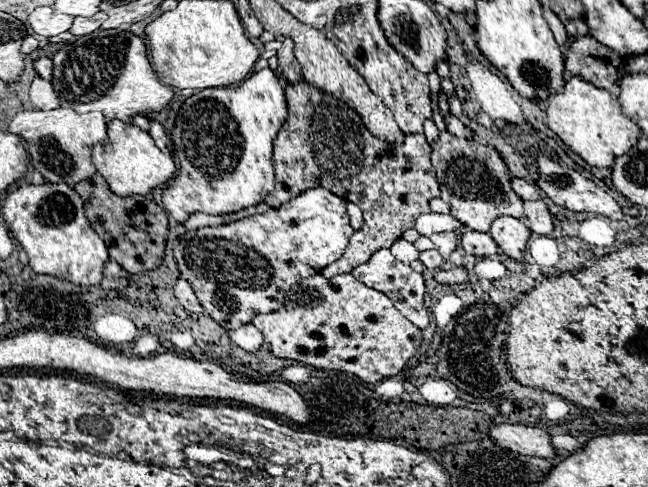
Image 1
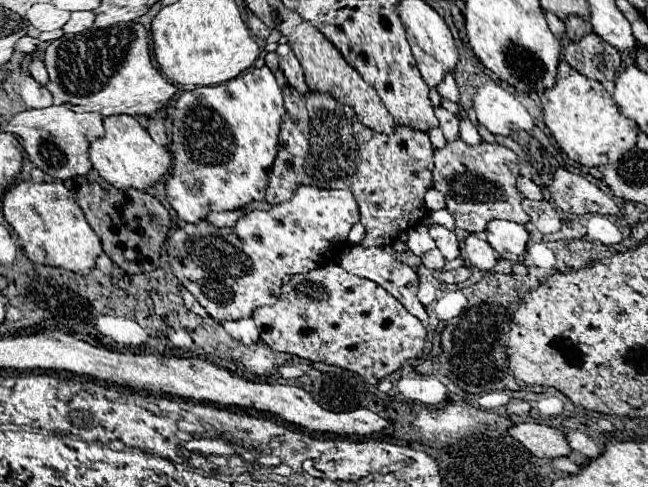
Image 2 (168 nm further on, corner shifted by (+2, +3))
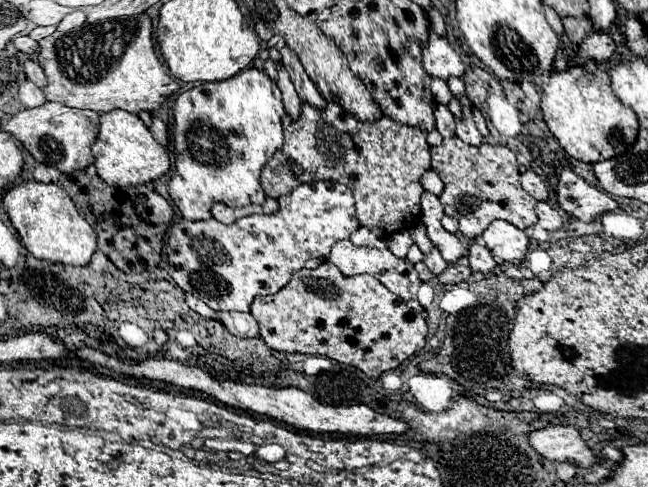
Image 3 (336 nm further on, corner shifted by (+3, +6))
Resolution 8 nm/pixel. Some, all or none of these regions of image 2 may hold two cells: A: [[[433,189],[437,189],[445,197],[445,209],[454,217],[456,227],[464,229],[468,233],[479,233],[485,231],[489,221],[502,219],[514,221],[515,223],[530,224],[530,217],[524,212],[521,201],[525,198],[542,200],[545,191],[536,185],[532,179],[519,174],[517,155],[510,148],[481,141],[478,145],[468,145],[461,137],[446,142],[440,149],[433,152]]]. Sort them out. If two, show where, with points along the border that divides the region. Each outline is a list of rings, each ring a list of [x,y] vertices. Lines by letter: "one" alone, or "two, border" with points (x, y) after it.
A: two, border (519, 174), (515, 178), (515, 187), (525, 197)

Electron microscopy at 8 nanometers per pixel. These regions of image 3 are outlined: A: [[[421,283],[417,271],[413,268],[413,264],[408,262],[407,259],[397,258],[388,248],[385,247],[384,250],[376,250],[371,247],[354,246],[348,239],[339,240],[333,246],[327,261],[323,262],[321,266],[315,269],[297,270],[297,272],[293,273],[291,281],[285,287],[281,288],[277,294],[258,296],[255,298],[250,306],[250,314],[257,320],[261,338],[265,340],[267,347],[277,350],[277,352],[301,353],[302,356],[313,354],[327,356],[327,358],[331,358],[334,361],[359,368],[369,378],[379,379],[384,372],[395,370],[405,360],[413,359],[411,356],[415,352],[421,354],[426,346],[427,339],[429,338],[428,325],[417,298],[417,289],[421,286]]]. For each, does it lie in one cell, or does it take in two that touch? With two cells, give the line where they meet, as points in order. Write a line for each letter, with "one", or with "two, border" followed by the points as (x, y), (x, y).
A: two, border (327, 261), (330, 261), (346, 275), (369, 273), (396, 293), (413, 309), (421, 311)

